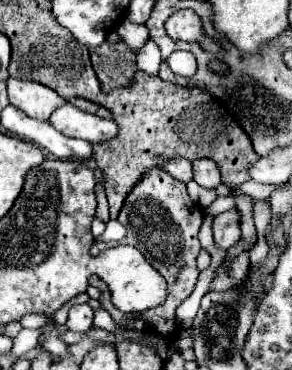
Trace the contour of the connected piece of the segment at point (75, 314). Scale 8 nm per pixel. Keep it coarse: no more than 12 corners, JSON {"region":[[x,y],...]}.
{"region":[[76,304],[68,312],[66,328],[86,332],[92,326],[94,310]]}

